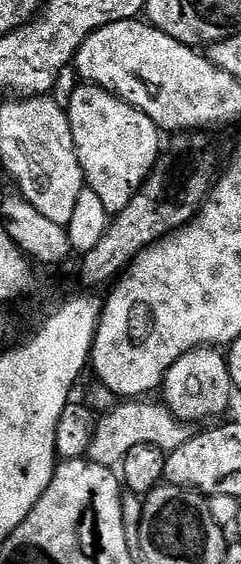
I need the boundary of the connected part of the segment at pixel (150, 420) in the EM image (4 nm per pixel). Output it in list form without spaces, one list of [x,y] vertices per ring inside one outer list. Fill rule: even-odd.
[[[130,399],[125,403],[118,403],[111,413],[97,418],[92,435],[92,447],[88,454],[89,460],[100,463],[105,469],[121,466],[122,460],[132,451],[132,447],[151,445],[163,451],[180,447],[188,436],[187,426],[171,415],[165,404],[142,405],[141,400]]]

